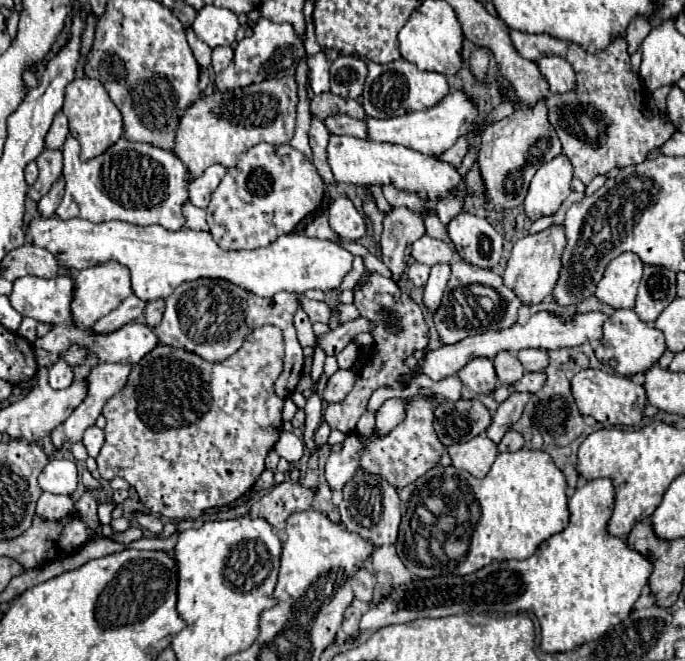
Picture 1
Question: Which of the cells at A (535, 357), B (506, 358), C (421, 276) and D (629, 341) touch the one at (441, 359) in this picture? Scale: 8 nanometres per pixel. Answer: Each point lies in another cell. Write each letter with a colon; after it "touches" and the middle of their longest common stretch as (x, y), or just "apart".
A: touches (532, 348)
B: touches (503, 350)
C: apart
D: touches (601, 329)

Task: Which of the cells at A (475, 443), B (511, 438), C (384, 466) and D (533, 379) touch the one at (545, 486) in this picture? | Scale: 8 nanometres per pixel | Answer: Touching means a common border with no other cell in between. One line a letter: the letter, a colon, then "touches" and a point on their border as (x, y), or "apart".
A: touches (471, 473)
B: touches (511, 451)
C: touches (419, 477)
D: apart

